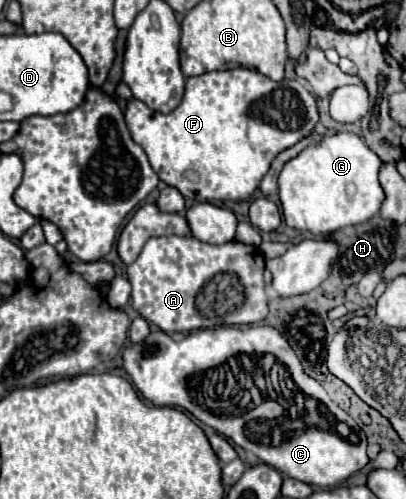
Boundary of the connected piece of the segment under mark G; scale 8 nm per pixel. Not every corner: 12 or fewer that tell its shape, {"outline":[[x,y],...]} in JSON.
{"outline":[[326,133],[278,175],[284,221],[326,235],[380,211],[380,157]]}

